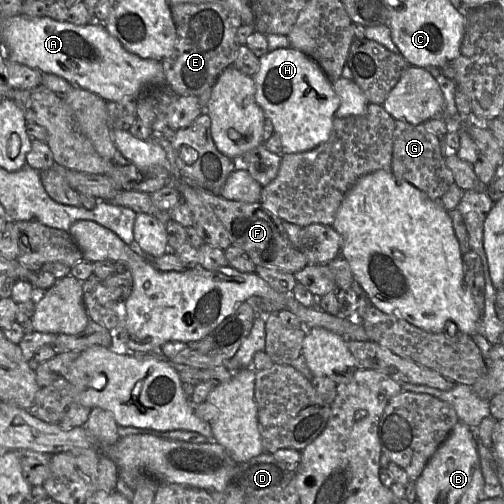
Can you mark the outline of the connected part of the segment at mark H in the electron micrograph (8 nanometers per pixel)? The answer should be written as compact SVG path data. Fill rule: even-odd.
M289 48L269 51L259 59L260 67L253 76L255 99L279 135L285 154L315 149L331 134L340 99L331 80L321 67L303 52Z

